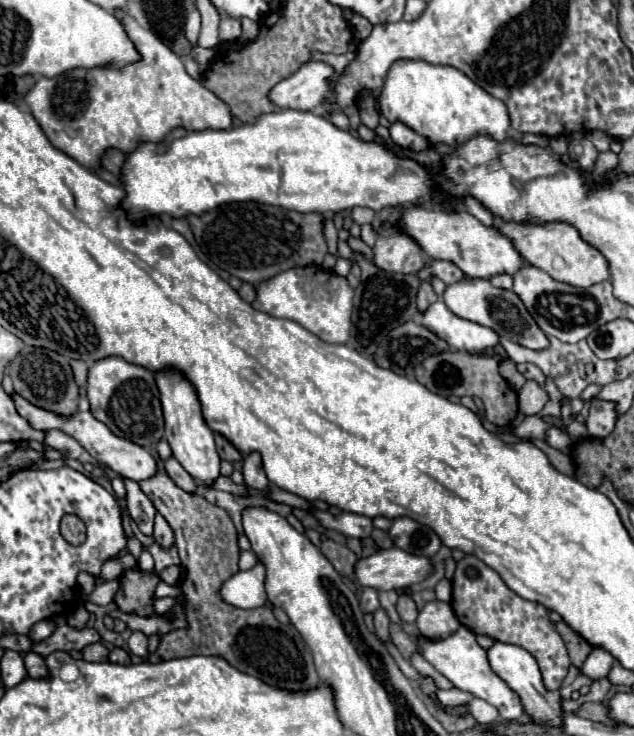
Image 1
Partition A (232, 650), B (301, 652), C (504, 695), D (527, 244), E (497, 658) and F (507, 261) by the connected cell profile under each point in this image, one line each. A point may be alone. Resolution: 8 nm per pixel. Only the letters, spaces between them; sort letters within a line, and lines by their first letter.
A B
C
D
E
F

